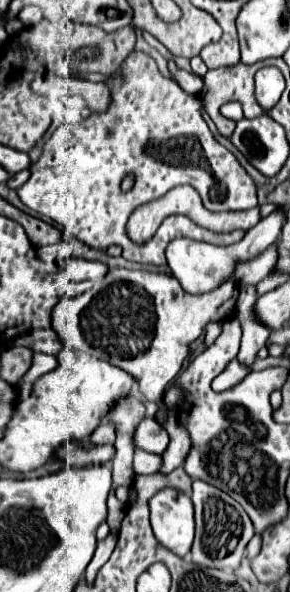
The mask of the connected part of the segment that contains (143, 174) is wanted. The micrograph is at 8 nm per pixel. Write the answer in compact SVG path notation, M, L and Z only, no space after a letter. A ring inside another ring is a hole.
M137 50L127 56L117 72L121 74L119 78L107 80L113 104L105 114L91 114L79 124L65 124L45 142L41 158L31 166L31 178L17 190L21 202L31 210L29 215L57 226L63 234L62 241L79 238L99 250L119 244L125 260L153 266L167 266L165 248L175 238L185 236L217 246L239 242L245 234L243 230L213 234L181 214L167 216L147 244L129 240L127 220L131 212L161 198L173 186L193 186L209 210L247 210L257 206L257 194L255 182L245 168L209 132L207 122L201 118L199 96L195 96L197 102L187 104L187 94L173 92L172 78L159 74L155 60ZM125 174L135 174L135 186L129 192L119 188Z

